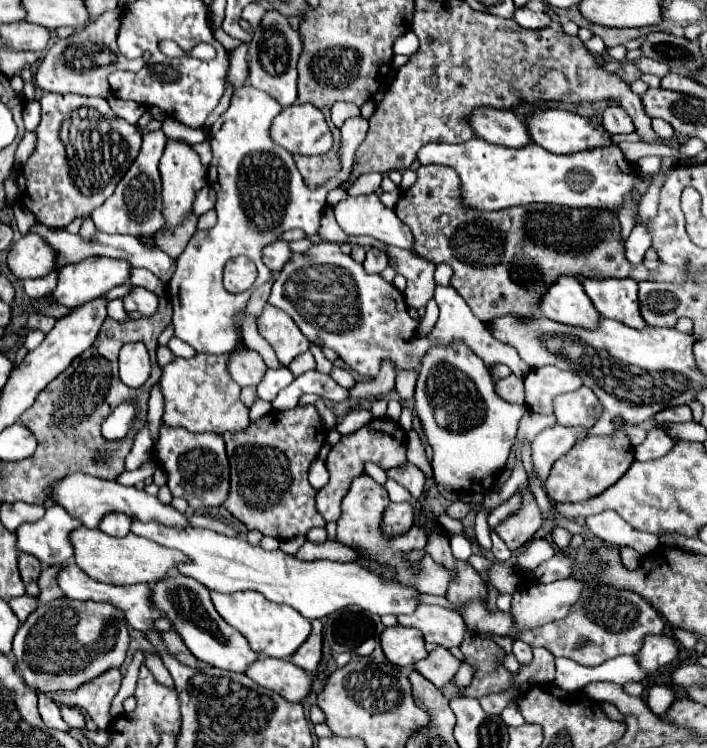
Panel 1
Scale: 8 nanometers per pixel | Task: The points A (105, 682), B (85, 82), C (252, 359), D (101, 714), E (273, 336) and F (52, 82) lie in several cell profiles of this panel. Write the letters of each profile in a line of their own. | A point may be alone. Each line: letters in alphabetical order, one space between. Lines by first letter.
A D
B F
C
E

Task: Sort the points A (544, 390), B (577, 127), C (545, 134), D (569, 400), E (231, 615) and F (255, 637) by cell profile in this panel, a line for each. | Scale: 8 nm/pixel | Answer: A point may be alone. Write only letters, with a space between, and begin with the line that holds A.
A
B C
D
E F

